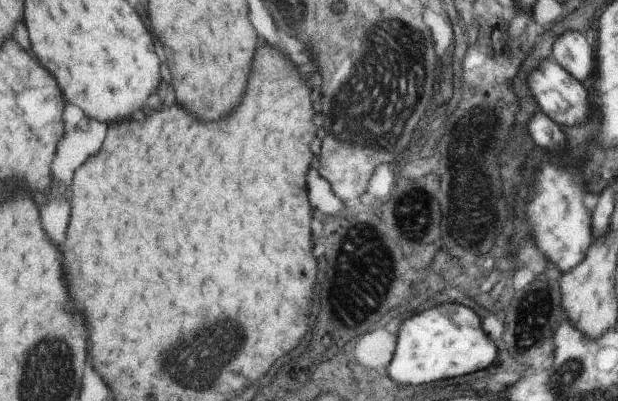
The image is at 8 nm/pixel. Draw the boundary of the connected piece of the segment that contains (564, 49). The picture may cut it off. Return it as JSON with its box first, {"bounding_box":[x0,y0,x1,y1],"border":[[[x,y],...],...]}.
{"bounding_box":[552,32,594,82],"border":[[[578,32],[560,36],[552,48],[552,54],[560,66],[566,66],[566,70],[582,82],[594,72],[594,48]]]}

